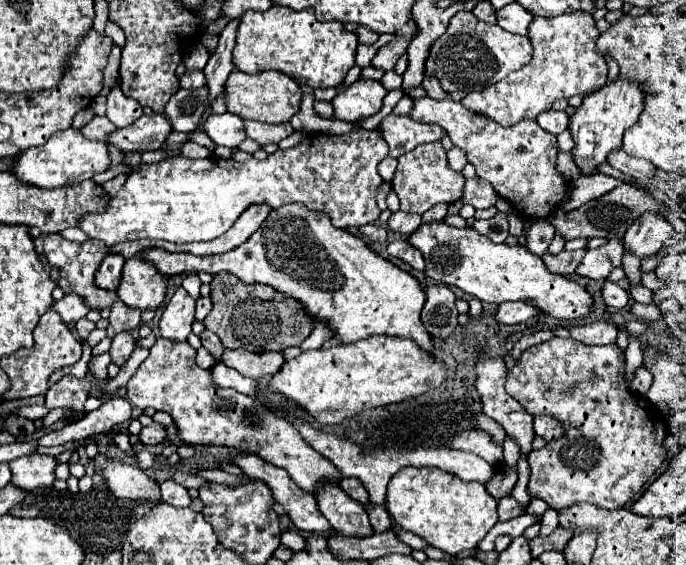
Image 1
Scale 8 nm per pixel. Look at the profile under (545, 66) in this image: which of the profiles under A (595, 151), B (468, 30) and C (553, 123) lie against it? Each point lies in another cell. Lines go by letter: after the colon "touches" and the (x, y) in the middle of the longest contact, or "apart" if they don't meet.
A: touches (596, 90)
B: touches (510, 72)
C: touches (543, 111)

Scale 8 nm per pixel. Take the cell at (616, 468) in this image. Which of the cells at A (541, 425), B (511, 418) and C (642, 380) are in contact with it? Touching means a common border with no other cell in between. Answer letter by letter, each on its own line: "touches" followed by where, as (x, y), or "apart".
A: touches (555, 420)
B: touches (515, 398)
C: touches (635, 392)

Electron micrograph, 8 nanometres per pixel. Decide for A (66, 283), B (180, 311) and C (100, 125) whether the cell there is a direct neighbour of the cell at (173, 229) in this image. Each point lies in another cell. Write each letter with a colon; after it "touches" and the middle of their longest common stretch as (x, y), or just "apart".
A: touches (100, 240)
B: apart
C: apart

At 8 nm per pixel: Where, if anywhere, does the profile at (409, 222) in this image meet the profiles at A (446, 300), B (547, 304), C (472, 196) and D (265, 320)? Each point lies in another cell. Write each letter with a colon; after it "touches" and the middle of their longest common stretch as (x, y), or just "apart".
A: apart
B: touches (416, 230)
C: apart
D: apart

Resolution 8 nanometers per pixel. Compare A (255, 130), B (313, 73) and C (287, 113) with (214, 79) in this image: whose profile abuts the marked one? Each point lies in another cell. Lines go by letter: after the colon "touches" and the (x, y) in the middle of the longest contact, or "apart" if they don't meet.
A: apart
B: touches (234, 44)
C: touches (227, 79)

